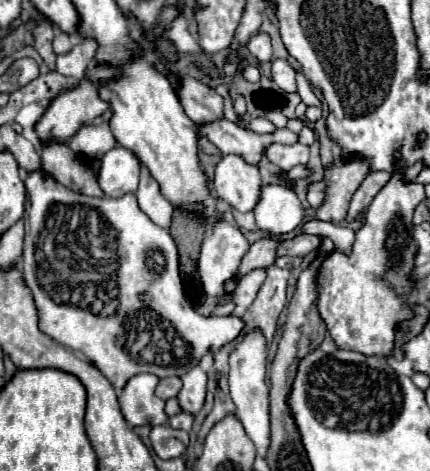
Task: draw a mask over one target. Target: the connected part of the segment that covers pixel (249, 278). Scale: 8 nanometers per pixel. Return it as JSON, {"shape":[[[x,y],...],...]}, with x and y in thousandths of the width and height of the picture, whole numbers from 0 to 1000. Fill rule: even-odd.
{"shape":[[[591,569],[586,577],[567,582],[567,590],[558,594],[558,603],[549,611],[549,628],[540,633],[549,641],[549,658],[540,667],[563,671],[572,662],[572,654],[591,641],[609,599],[619,594],[619,577],[623,577],[619,569]]]}

